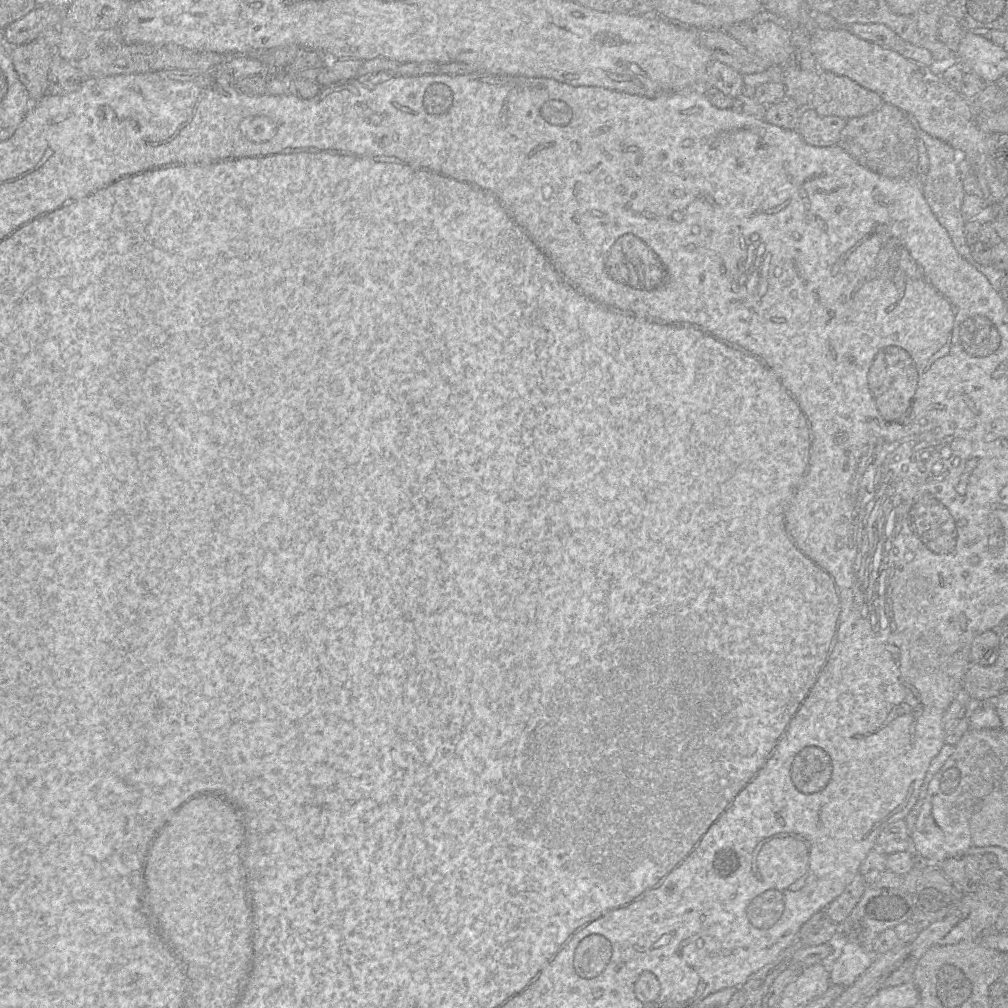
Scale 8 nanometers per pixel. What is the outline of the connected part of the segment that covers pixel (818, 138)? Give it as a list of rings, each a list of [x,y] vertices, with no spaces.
[[[812,107],[803,108],[796,132],[809,145],[836,145],[847,120],[839,116],[820,116]]]

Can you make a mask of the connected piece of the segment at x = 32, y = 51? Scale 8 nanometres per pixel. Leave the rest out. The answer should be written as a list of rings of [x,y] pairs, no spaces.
[[[43,37],[12,48],[15,71],[33,101],[48,94],[48,74],[53,52],[54,49]]]

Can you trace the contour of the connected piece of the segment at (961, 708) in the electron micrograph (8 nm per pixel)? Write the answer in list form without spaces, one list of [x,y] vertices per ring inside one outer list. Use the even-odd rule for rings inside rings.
[[[960,690],[943,716],[944,741],[956,746],[970,729],[970,718],[975,710],[975,702],[964,690]]]

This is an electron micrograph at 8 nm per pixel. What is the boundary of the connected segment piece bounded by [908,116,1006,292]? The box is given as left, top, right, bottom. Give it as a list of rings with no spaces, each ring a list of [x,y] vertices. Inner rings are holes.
[[[908,116],[908,118],[914,126],[919,138],[923,141],[929,158],[929,167],[923,177],[923,193],[928,205],[939,223],[947,230],[959,254],[978,271],[980,271],[989,280],[993,288],[999,292],[1001,282],[1006,272],[995,268],[993,265],[980,265],[975,262],[971,255],[971,246],[966,242],[966,222],[961,214],[962,203],[966,193],[964,191],[962,178],[958,169],[959,153],[948,143],[923,131],[913,116]]]

